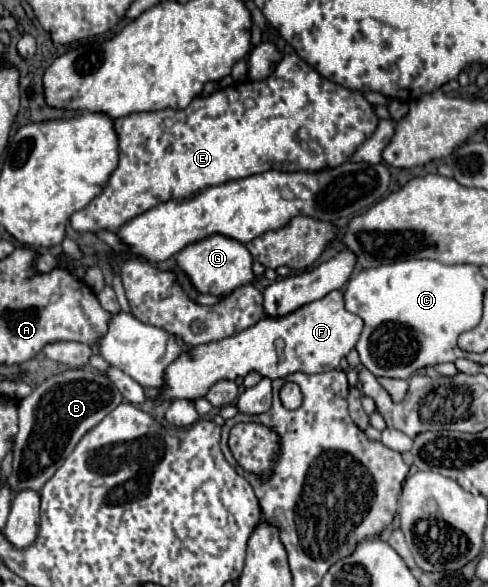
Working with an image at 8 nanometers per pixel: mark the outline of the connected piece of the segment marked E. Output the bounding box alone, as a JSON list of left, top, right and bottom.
[71,52,377,232]

